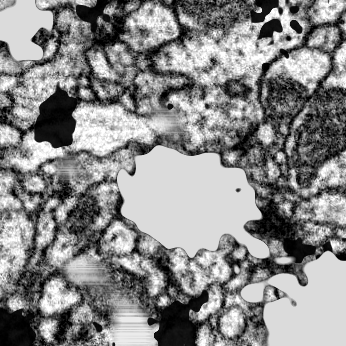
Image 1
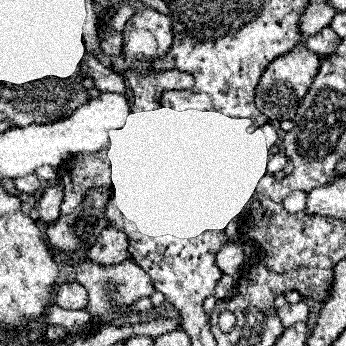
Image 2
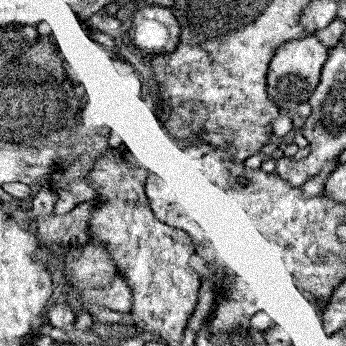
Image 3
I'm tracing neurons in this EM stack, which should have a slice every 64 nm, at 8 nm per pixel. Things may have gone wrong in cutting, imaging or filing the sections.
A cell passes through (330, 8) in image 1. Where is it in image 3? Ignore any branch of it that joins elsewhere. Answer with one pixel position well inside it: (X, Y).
(316, 16)

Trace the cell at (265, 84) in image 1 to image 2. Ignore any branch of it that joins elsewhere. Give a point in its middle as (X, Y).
(286, 82)

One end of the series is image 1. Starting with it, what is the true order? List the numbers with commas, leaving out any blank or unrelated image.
1, 2, 3

